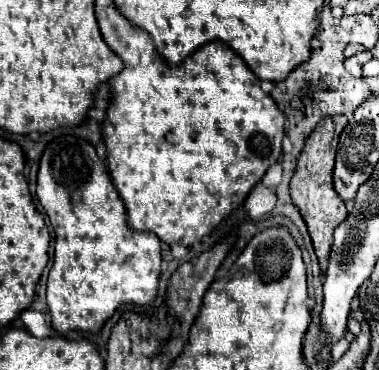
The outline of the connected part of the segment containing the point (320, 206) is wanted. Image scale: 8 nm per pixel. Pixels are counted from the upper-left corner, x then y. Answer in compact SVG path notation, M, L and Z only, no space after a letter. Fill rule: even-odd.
M334 116L324 120L324 124L320 124L314 132L312 138L306 140L306 146L298 158L298 168L292 176L290 182L290 196L294 206L300 210L306 226L308 226L308 234L312 238L314 244L314 252L318 256L320 262L320 270L322 274L328 268L328 258L330 258L330 248L332 248L332 234L334 228L338 224L342 224L348 218L346 212L346 204L340 200L340 196L336 196L334 188L332 188L332 170L334 170L334 158L336 158L336 146L338 146L338 136L342 132L342 128L346 126L346 116Z

